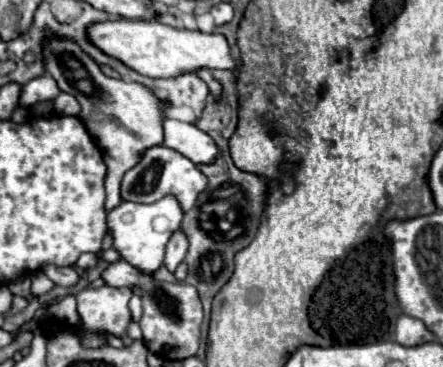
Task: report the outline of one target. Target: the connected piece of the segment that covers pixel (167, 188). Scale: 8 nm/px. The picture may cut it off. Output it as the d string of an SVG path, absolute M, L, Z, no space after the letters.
M157 146L157 148L147 150L143 160L123 176L121 200L123 202L153 204L153 202L161 200L163 196L175 196L175 200L179 200L183 212L187 212L193 208L195 200L205 190L205 186L207 186L207 178L199 172L199 168L189 158L181 156L179 152L175 152L171 148Z

